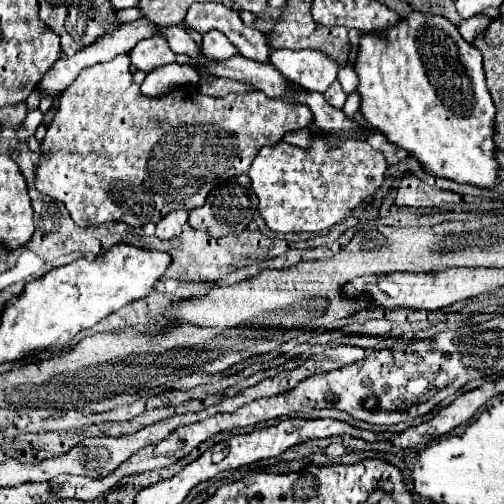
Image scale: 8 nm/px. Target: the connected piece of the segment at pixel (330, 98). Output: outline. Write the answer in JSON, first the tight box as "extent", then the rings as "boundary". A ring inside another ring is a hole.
{"extent":[324,81,346,107],"boundary":[[[334,81],[334,83],[328,87],[328,91],[324,93],[324,99],[326,99],[328,103],[332,103],[334,107],[342,107],[342,105],[344,105],[344,99],[346,99],[346,93],[342,91],[340,83]]]}

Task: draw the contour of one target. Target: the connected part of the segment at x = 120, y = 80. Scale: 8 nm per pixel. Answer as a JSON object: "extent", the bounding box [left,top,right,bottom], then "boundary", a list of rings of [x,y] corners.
{"extent":[34,55,314,227],"boundary":[[[120,55],[112,61],[82,69],[82,73],[76,77],[76,81],[62,93],[60,97],[60,105],[56,109],[56,115],[52,119],[52,123],[48,125],[48,131],[40,143],[40,163],[36,165],[36,173],[34,173],[34,185],[40,193],[50,195],[56,201],[62,201],[66,205],[66,209],[70,211],[72,219],[76,221],[76,225],[86,227],[86,223],[92,225],[100,225],[106,221],[124,221],[132,227],[142,227],[148,221],[158,223],[160,217],[164,217],[170,211],[176,209],[194,209],[204,205],[206,195],[224,179],[236,177],[236,173],[246,173],[254,161],[254,157],[258,155],[258,151],[266,145],[276,145],[286,133],[290,131],[300,131],[304,127],[308,127],[308,123],[314,121],[312,111],[308,109],[308,105],[294,101],[294,97],[286,95],[286,97],[278,97],[278,99],[270,99],[266,97],[262,91],[244,91],[244,93],[234,93],[234,95],[224,95],[224,97],[208,97],[198,93],[196,89],[178,89],[178,91],[170,91],[162,97],[146,97],[140,93],[140,85],[134,83],[132,73],[130,73],[130,57],[128,55]]]}

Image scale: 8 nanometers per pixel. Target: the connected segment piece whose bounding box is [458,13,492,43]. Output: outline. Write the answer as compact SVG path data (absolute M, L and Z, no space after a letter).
M478 13L478 15L470 17L470 19L464 19L464 21L458 25L458 29L460 29L462 37L464 37L468 43L472 43L482 31L486 31L486 27L488 27L490 23L492 23L490 17Z

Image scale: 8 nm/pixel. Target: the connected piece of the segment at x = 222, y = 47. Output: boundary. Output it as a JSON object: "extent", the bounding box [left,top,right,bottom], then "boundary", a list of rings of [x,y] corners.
{"extent":[202,29,238,61],"boundary":[[[216,29],[204,33],[202,37],[202,49],[204,49],[204,55],[212,61],[222,61],[222,59],[228,59],[228,57],[234,57],[238,55],[238,49],[228,41],[228,37]]]}

